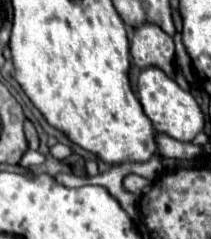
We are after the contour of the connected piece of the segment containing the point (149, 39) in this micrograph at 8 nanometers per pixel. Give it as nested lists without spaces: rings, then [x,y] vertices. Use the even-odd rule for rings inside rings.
[[[144,22],[134,28],[134,36],[130,40],[130,54],[132,62],[138,68],[158,66],[168,76],[174,76],[174,42],[160,26]]]

